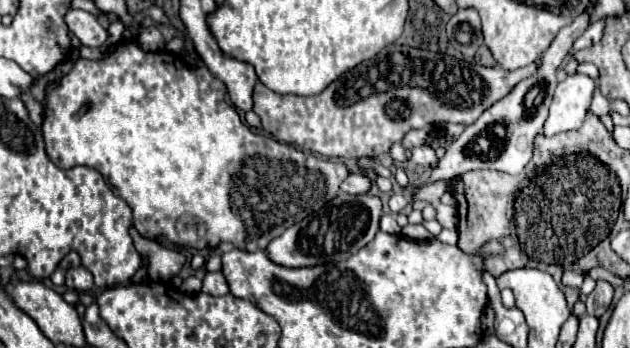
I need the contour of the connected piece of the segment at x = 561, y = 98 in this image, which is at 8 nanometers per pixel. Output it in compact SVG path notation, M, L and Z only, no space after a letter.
M585 74L567 76L555 90L549 118L545 122L543 134L553 136L559 132L577 130L589 110L595 92L595 80Z

